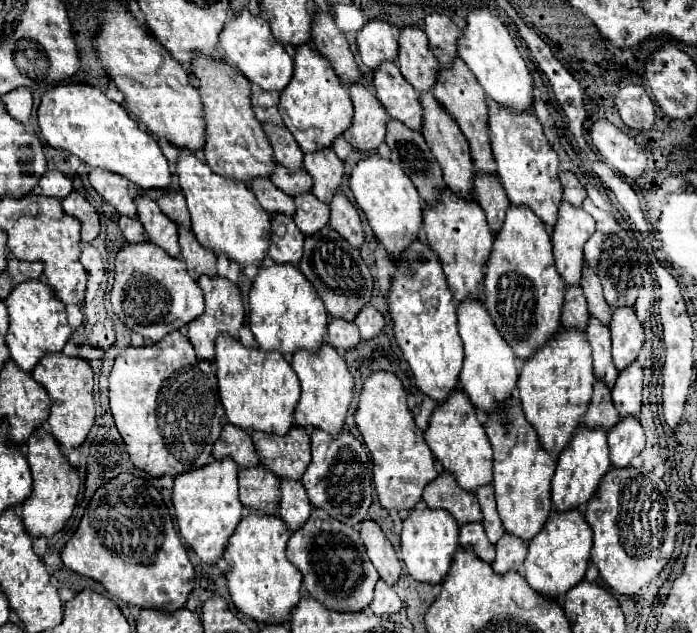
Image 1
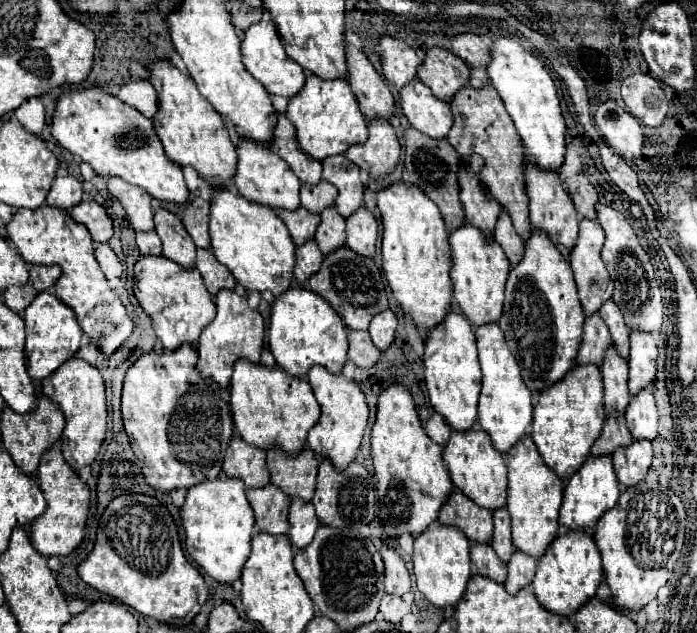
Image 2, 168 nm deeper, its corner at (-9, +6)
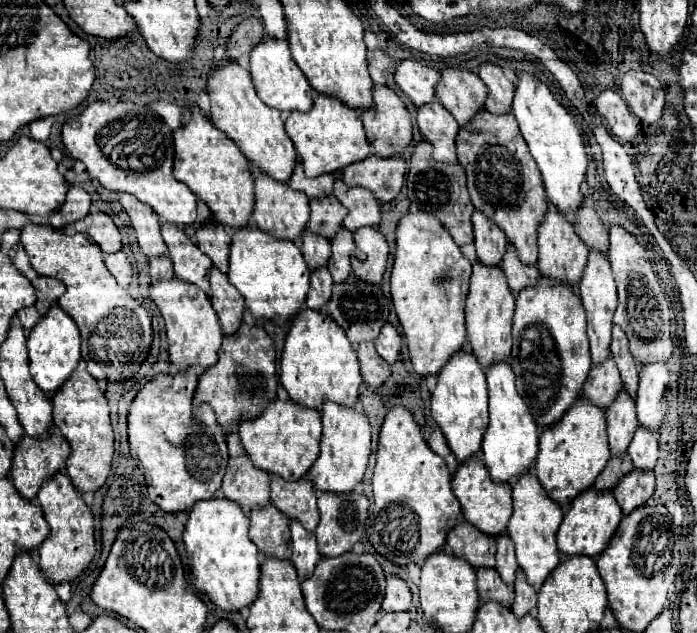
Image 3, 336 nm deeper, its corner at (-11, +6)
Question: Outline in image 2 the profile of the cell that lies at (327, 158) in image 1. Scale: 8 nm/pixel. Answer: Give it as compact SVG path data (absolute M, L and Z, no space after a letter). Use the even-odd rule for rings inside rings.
M344 155L326 157L322 161L324 173L322 177L336 185L340 195L336 199L336 209L342 217L350 217L358 207L364 207L364 183L360 177L360 169L350 163Z

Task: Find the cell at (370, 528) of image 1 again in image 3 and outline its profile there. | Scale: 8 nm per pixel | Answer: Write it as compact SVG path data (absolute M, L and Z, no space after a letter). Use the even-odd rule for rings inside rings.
M398 575L388 577L388 585L384 591L384 611L408 611L412 605L412 593L408 587L408 581L404 581Z

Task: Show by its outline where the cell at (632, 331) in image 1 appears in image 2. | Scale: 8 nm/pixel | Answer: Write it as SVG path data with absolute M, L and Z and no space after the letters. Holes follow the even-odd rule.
M632 331L630 335L630 395L642 391L642 387L650 387L656 379L656 359L658 359L658 345L654 343L652 335Z

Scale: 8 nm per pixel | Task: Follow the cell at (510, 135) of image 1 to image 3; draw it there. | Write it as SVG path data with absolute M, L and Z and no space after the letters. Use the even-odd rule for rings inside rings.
M548 205L548 211L538 225L538 247L540 247L540 255L538 255L540 273L552 275L554 279L560 279L560 281L568 281L570 285L580 281L582 269L586 265L586 257L588 257L588 247L576 235L574 225L554 205Z

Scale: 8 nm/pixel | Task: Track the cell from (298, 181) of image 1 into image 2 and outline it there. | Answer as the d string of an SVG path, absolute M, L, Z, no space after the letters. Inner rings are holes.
M320 181L320 185L304 183L300 189L302 207L314 215L322 213L326 207L334 207L336 197L338 197L338 189L334 185L330 185L328 181Z

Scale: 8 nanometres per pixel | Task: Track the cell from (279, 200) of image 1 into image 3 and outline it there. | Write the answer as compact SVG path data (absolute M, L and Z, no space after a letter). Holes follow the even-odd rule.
M306 229L302 233L302 239L300 239L300 251L302 251L310 269L316 267L316 265L326 265L328 255L330 255L328 239L318 235L318 233L312 233L310 229Z

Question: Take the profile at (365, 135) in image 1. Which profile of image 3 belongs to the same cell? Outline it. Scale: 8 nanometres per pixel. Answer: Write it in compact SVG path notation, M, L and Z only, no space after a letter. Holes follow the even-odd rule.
M370 155L342 169L346 185L360 185L370 189L382 203L394 201L394 197L400 193L404 173L406 161L402 155L390 155L386 159L380 155Z

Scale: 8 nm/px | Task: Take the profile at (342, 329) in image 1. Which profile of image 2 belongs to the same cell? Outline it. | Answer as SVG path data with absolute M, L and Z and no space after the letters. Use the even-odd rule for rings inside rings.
M350 331L348 339L350 339L348 359L356 367L372 367L380 361L380 351L374 347L368 331Z

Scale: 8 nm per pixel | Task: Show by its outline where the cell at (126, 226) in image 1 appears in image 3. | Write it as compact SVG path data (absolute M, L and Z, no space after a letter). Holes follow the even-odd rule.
M168 255L150 257L148 261L150 261L150 275L152 275L152 279L168 279L168 277L174 277L172 261L168 259Z

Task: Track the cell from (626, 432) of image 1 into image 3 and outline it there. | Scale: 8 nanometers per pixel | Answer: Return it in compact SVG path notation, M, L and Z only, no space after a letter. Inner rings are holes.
M632 469L622 475L614 487L616 501L622 507L622 513L630 513L634 507L640 507L654 493L654 473L648 469Z

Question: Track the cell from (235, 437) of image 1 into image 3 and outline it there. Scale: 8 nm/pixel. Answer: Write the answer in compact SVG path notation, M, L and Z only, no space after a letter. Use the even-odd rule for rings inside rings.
M248 455L230 457L222 481L222 495L234 499L248 513L256 505L270 503L270 475L254 467Z

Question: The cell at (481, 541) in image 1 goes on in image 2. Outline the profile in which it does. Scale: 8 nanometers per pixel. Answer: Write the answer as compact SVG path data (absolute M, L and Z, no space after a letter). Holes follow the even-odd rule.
M472 543L470 547L470 559L476 565L476 571L484 577L490 577L492 581L504 585L506 581L506 563L502 563L494 549L490 545L480 545L480 543Z

